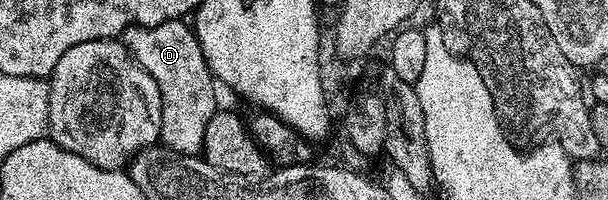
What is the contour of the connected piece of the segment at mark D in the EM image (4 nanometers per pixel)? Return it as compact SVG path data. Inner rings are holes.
M177 19L158 23L157 25L131 25L122 34L122 40L128 46L129 53L137 63L158 83L158 91L162 95L162 127L160 141L165 149L173 149L175 153L199 154L204 147L206 123L218 111L216 105L217 82L212 76L210 67L202 55L202 47L198 43L193 26Z

